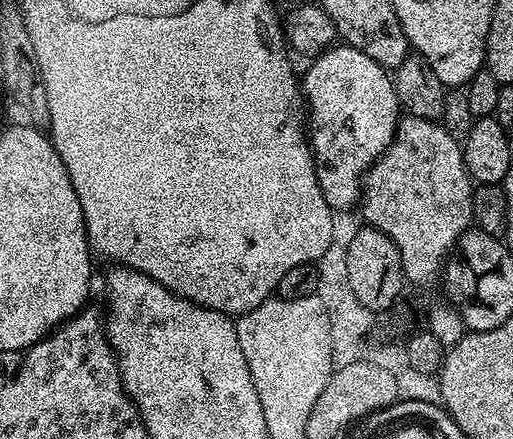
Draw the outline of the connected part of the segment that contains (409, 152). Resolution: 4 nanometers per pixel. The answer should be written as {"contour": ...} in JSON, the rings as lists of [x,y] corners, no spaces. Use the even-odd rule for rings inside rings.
{"contour":[[[406,115],[399,120],[394,142],[379,155],[364,178],[360,210],[371,228],[384,231],[396,243],[407,282],[426,287],[437,279],[439,282],[446,258],[473,222],[473,190],[459,138],[443,129],[437,120]]]}

